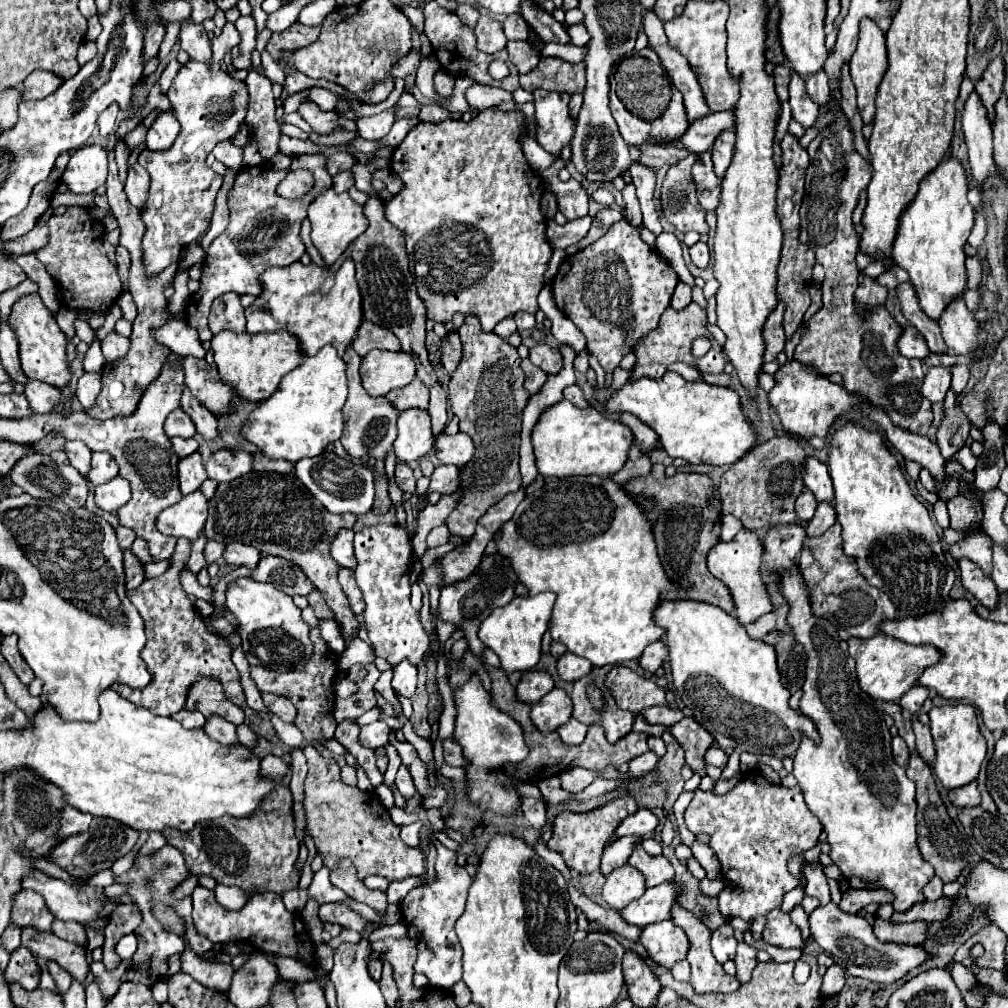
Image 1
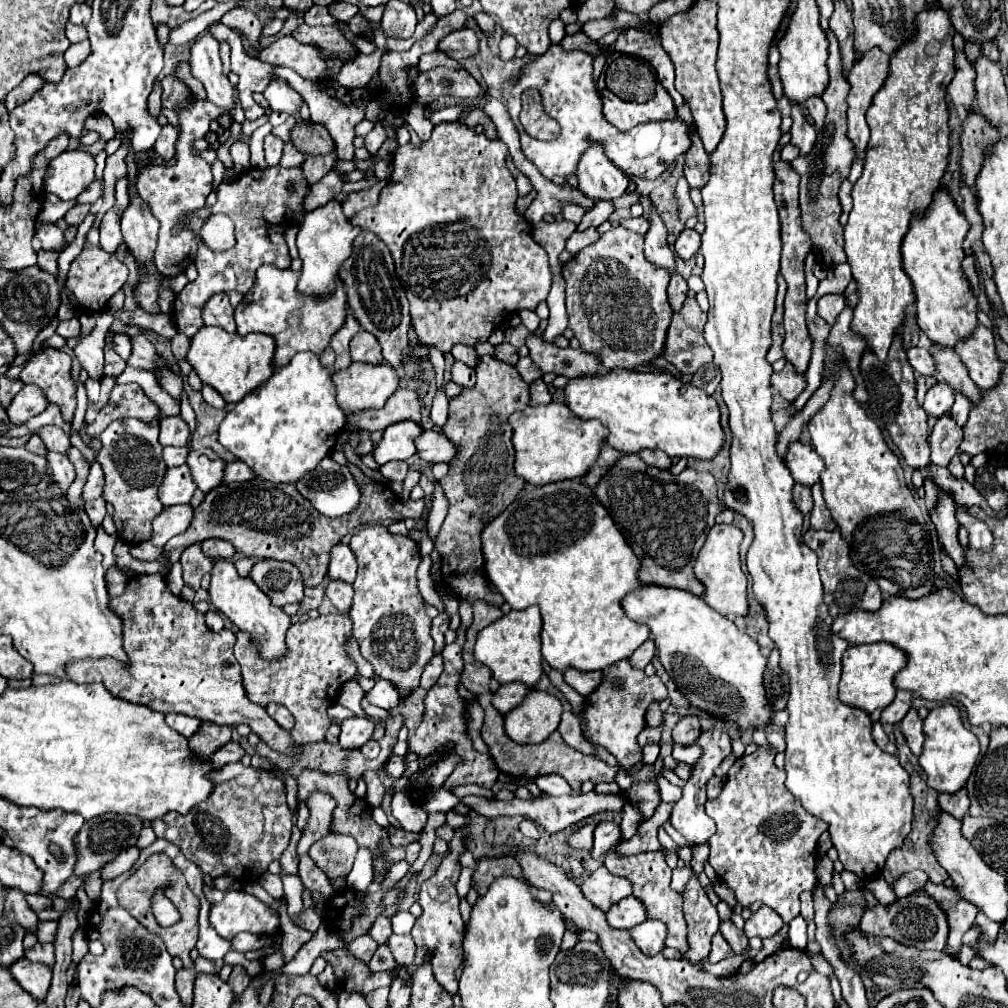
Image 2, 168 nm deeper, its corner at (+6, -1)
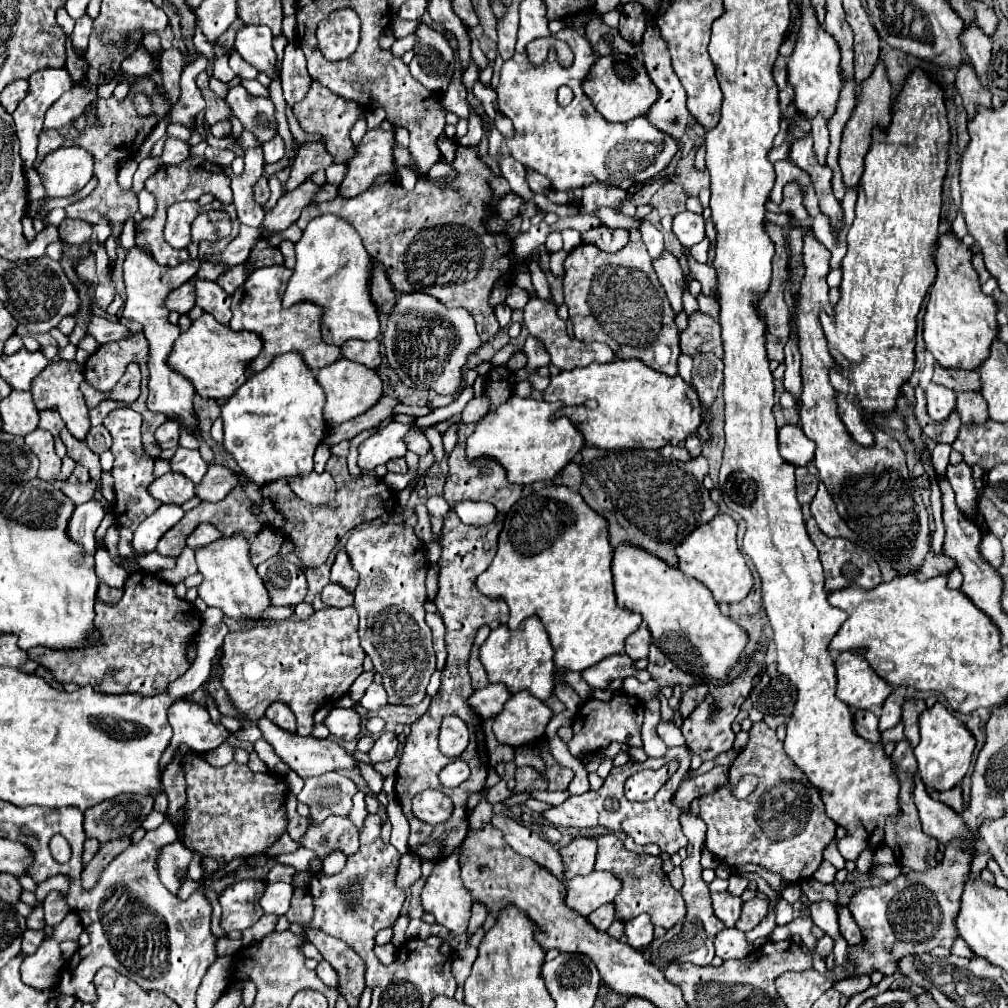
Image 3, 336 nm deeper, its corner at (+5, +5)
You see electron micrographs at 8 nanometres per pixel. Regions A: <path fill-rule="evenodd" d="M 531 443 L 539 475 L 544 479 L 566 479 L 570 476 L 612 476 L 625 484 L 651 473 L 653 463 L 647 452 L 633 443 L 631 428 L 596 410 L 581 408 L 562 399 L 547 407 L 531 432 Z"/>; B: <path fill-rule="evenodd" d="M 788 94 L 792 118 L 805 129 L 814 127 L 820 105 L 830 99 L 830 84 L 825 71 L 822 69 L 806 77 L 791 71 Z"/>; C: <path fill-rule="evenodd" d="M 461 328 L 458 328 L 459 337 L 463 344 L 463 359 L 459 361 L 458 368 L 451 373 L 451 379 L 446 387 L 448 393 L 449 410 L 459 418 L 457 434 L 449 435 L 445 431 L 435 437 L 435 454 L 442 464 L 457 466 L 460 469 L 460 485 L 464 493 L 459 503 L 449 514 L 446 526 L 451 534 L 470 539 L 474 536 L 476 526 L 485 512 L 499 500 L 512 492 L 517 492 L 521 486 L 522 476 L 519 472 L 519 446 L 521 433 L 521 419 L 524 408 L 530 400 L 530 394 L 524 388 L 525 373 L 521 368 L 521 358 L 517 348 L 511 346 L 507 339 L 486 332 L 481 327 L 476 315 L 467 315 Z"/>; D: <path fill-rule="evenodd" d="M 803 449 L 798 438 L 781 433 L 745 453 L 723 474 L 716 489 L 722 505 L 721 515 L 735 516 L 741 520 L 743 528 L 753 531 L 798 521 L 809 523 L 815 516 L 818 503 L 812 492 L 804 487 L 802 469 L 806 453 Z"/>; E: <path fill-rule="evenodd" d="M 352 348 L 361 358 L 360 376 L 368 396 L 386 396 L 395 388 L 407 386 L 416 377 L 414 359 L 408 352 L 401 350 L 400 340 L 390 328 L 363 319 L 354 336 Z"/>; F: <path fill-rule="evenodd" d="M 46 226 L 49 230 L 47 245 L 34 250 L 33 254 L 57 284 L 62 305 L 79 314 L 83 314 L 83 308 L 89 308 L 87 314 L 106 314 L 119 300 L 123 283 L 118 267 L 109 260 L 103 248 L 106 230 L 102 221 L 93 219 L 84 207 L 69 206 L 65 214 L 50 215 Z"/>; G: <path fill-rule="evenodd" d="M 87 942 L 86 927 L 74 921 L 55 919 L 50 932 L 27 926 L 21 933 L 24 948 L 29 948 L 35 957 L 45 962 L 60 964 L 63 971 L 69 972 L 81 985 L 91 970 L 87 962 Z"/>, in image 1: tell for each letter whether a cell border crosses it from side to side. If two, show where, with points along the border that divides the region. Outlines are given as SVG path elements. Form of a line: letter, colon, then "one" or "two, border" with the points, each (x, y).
A: two, border (634, 445), (628, 450), (626, 460), (622, 466), (611, 475)
B: two, border (806, 77), (806, 93), (819, 105)
C: two, border (460, 431), (463, 431), (470, 437), (475, 448), (470, 461), (460, 469)
D: two, border (804, 487), (794, 501), (794, 512), (798, 520)
E: two, border (400, 350), (380, 350), (374, 348), (361, 359)
F: one
G: two, border (52, 930), (60, 938), (85, 946)

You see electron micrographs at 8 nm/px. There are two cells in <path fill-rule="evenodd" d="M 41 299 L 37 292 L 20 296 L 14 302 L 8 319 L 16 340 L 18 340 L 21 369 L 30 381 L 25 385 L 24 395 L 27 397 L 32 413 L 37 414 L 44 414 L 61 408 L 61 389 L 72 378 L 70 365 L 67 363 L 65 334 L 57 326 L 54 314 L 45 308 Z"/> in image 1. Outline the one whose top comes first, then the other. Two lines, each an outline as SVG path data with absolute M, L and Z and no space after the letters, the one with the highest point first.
M37 292L20 296L14 302L8 323L18 340L21 369L29 381L39 380L63 389L72 378L70 365L67 363L66 338L65 334L61 332L61 328L57 326L54 314L45 308L41 299Z
M32 380L25 385L24 395L32 413L44 414L61 408L61 389L52 384Z

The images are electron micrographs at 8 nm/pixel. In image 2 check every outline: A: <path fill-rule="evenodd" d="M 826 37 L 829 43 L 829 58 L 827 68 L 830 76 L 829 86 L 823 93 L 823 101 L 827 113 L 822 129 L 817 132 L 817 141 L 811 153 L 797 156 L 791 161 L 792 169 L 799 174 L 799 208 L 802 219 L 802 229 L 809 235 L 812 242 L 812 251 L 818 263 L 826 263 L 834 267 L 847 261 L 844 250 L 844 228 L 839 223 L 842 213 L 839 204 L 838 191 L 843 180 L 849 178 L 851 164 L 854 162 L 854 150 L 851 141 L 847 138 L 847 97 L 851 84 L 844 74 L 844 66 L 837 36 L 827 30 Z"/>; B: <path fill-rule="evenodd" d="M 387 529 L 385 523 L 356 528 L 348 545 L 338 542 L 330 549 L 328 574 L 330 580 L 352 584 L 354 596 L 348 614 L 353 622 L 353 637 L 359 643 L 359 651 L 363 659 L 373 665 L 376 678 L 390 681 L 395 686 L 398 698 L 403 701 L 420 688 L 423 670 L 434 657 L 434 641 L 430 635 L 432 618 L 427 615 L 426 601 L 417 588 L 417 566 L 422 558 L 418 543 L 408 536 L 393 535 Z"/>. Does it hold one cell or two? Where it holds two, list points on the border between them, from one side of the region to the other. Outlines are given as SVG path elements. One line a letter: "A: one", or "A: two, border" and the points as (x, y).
A: one
B: two, border (348, 544), (357, 564), (355, 578), (351, 583)

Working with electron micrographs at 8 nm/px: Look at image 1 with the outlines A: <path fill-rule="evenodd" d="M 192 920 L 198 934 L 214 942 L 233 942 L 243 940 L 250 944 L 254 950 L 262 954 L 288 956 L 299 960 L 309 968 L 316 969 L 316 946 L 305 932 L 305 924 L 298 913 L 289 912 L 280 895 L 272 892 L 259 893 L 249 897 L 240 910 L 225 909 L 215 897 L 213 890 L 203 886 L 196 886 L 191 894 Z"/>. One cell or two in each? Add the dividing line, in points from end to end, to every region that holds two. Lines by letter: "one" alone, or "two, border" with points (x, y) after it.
A: one

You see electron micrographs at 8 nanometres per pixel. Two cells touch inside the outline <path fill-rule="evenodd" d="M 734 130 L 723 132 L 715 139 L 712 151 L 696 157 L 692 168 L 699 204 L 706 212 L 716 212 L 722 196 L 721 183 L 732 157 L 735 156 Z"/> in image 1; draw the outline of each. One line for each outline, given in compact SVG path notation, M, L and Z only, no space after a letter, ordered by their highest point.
M734 130L723 132L715 139L710 156L713 161L715 175L720 179L725 176L732 157L735 156L736 135Z
M710 151L698 154L692 168L692 175L695 180L699 204L706 212L715 213L719 208L722 196L722 179L715 175Z

